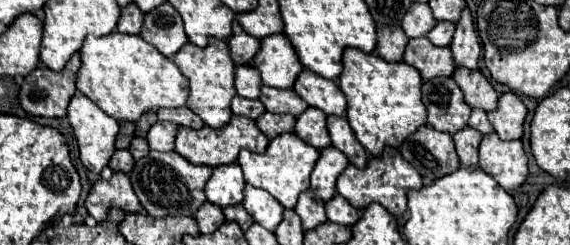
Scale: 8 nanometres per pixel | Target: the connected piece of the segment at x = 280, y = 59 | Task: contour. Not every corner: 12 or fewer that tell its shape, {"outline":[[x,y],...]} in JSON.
{"outline":[[286,35],[262,39],[252,65],[264,85],[292,89],[304,69]]}

